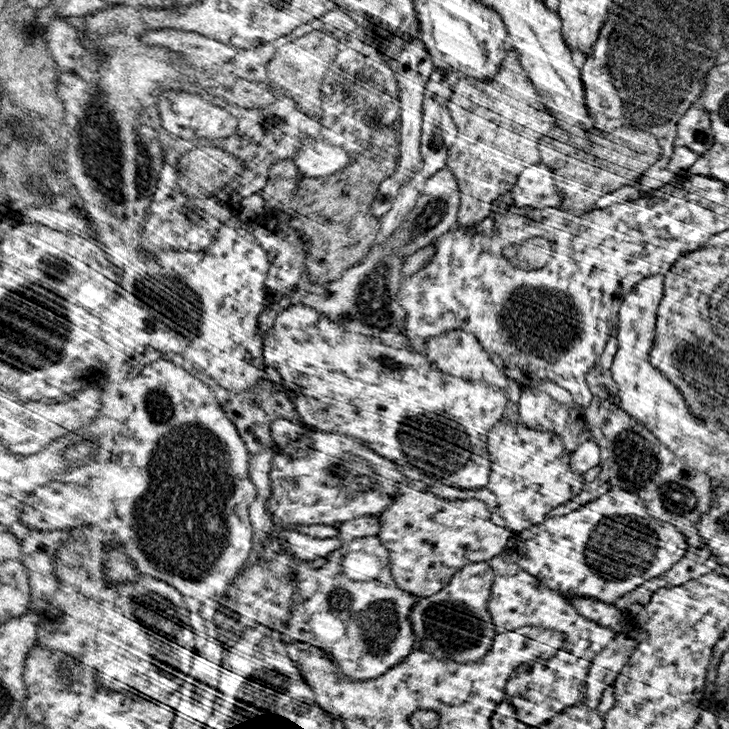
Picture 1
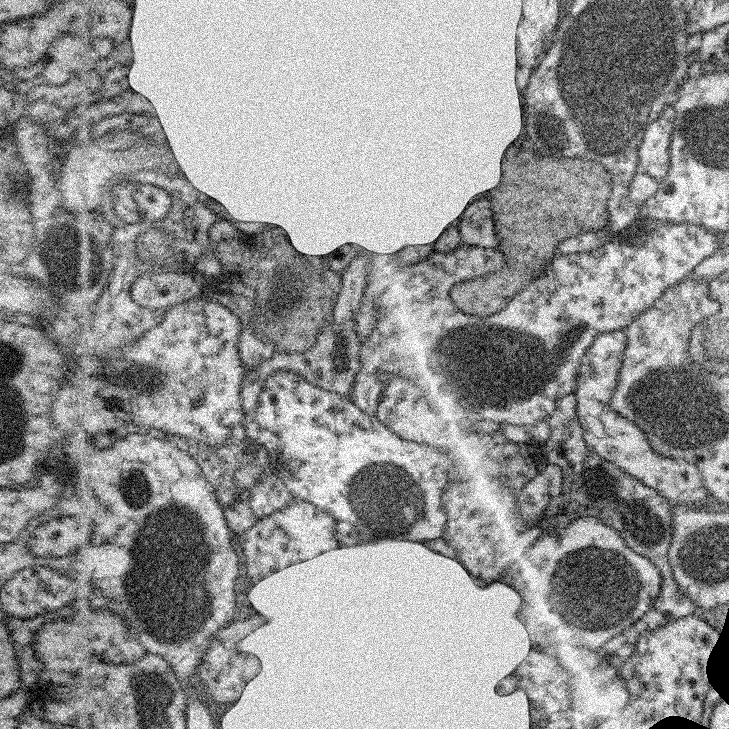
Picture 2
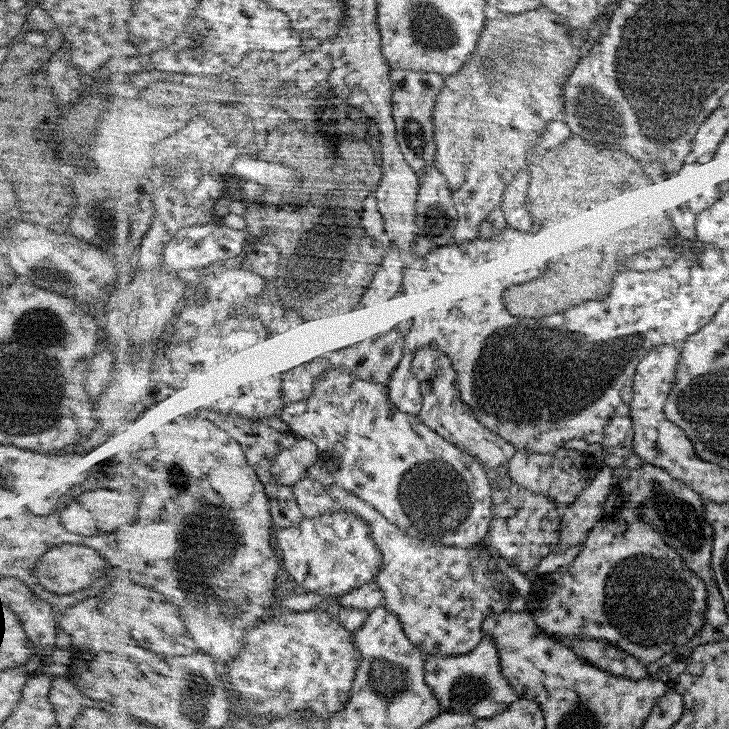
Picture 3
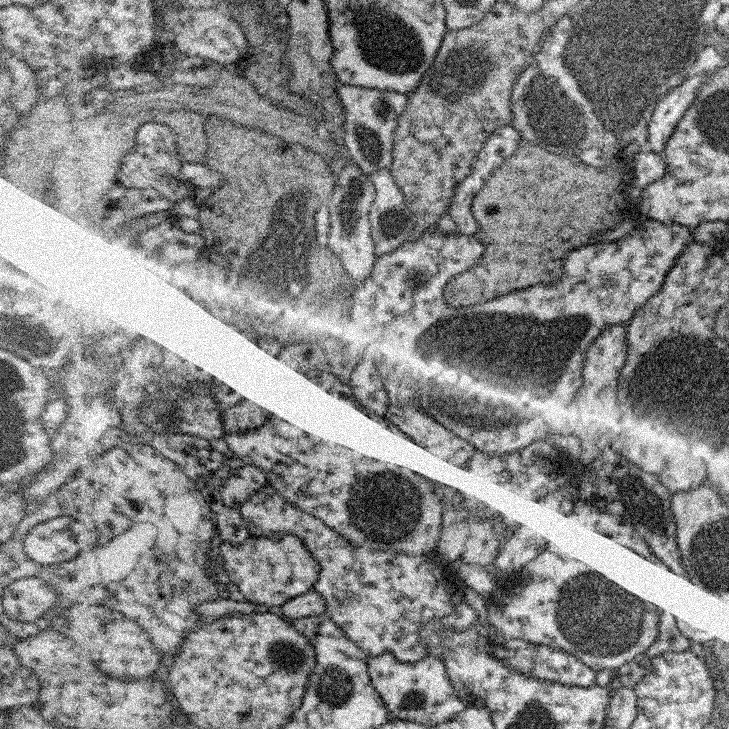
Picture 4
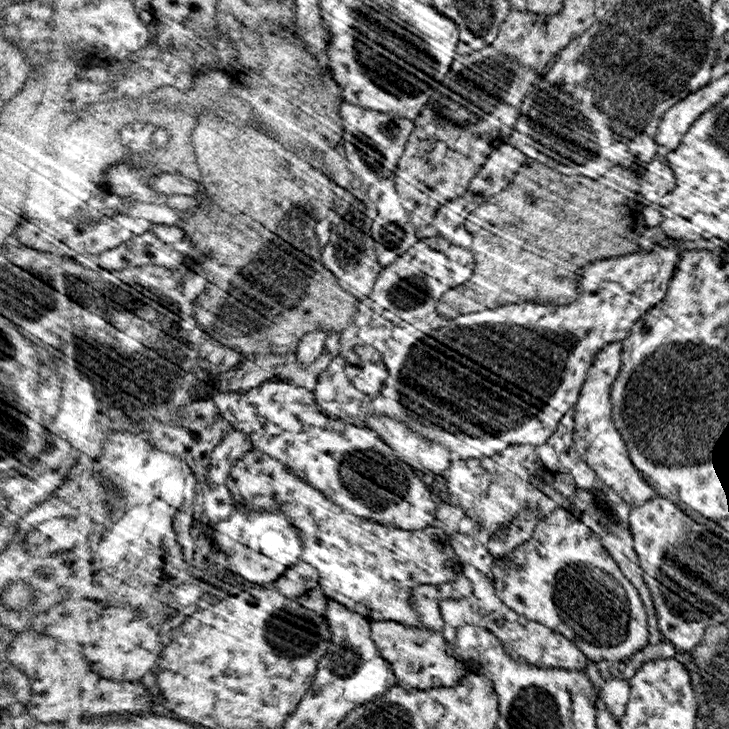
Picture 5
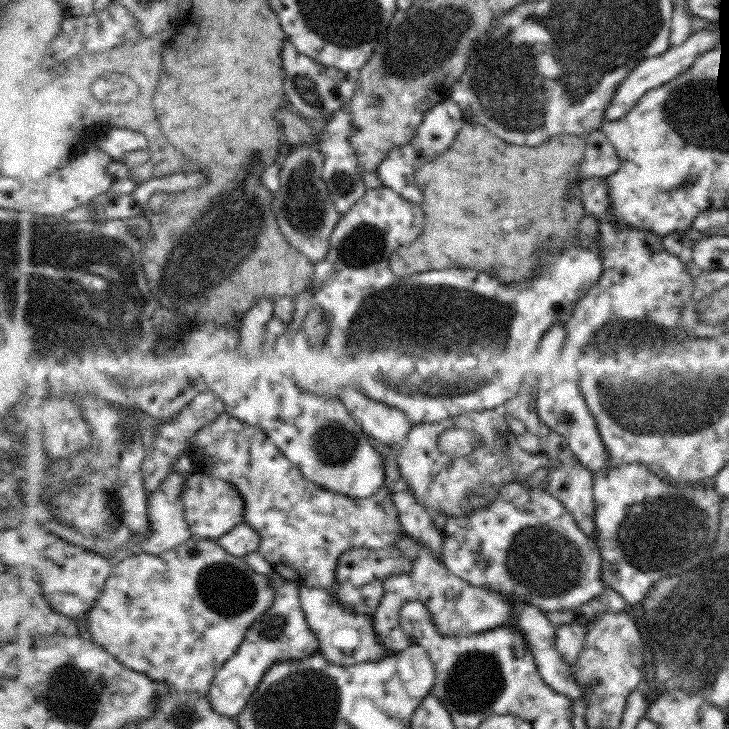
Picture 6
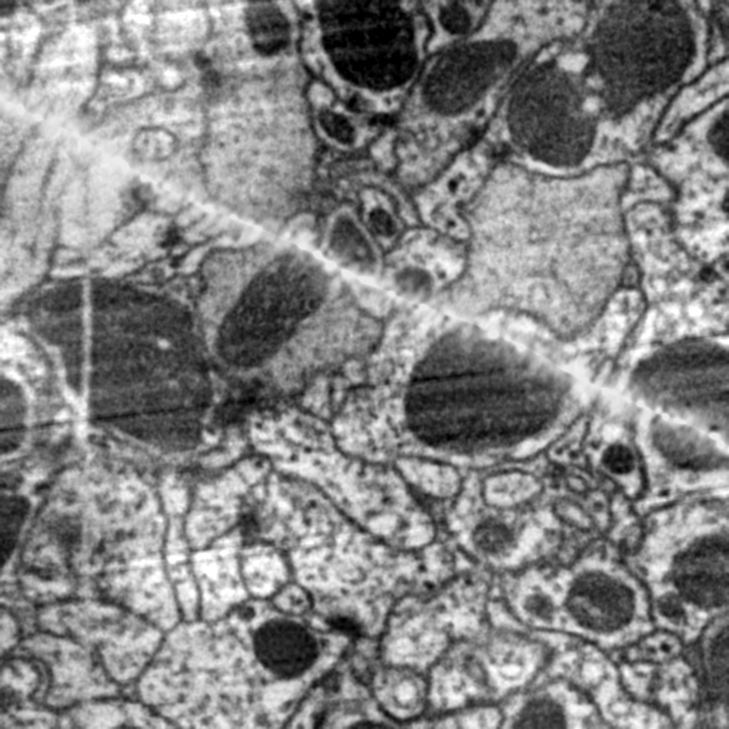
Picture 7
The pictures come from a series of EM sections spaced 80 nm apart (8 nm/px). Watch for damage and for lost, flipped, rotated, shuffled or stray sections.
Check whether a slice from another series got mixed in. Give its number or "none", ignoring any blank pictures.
none

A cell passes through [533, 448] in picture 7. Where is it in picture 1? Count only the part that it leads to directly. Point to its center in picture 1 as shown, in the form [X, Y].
[560, 320]

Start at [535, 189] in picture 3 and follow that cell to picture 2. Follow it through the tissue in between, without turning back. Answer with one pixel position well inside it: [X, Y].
[537, 202]

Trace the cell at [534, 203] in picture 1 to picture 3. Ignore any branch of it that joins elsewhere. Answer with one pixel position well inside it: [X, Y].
[512, 205]

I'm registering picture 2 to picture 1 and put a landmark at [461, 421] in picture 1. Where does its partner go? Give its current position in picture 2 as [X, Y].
[410, 474]

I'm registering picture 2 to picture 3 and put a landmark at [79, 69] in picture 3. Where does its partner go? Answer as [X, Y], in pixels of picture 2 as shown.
[45, 121]

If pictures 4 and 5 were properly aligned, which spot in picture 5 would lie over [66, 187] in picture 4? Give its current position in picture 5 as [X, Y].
[39, 191]

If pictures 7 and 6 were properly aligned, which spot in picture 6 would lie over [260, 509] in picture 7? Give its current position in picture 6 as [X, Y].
[208, 450]

